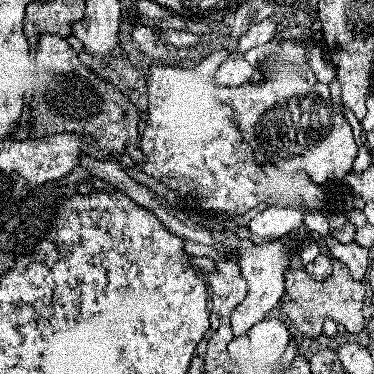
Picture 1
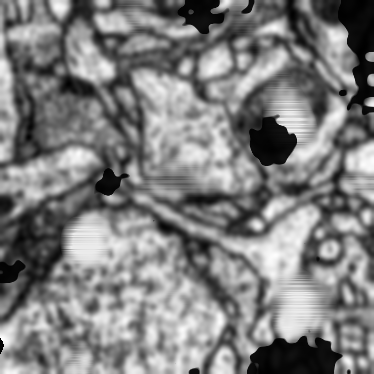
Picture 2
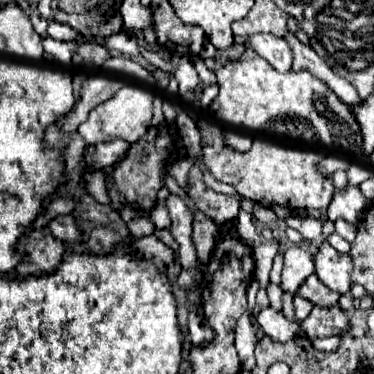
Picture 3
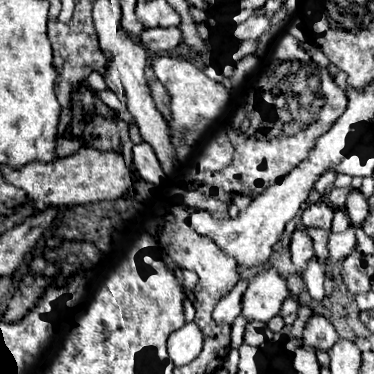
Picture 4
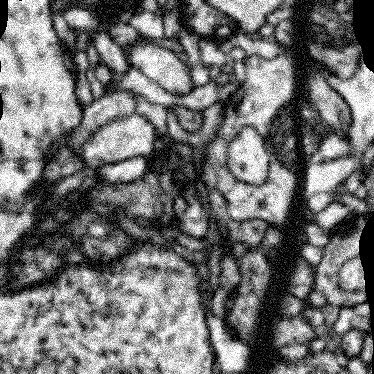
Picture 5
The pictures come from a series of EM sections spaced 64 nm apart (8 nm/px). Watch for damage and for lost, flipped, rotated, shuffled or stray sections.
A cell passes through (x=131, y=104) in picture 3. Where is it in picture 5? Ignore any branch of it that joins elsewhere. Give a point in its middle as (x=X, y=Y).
(x=125, y=138)

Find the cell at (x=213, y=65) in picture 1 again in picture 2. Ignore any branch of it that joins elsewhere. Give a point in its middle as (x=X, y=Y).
(x=186, y=68)

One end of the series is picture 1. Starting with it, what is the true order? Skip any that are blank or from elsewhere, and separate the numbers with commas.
1, 2, 4, 5, 3

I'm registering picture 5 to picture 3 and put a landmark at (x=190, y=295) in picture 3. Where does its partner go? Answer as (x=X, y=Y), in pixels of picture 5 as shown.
(x=216, y=314)

